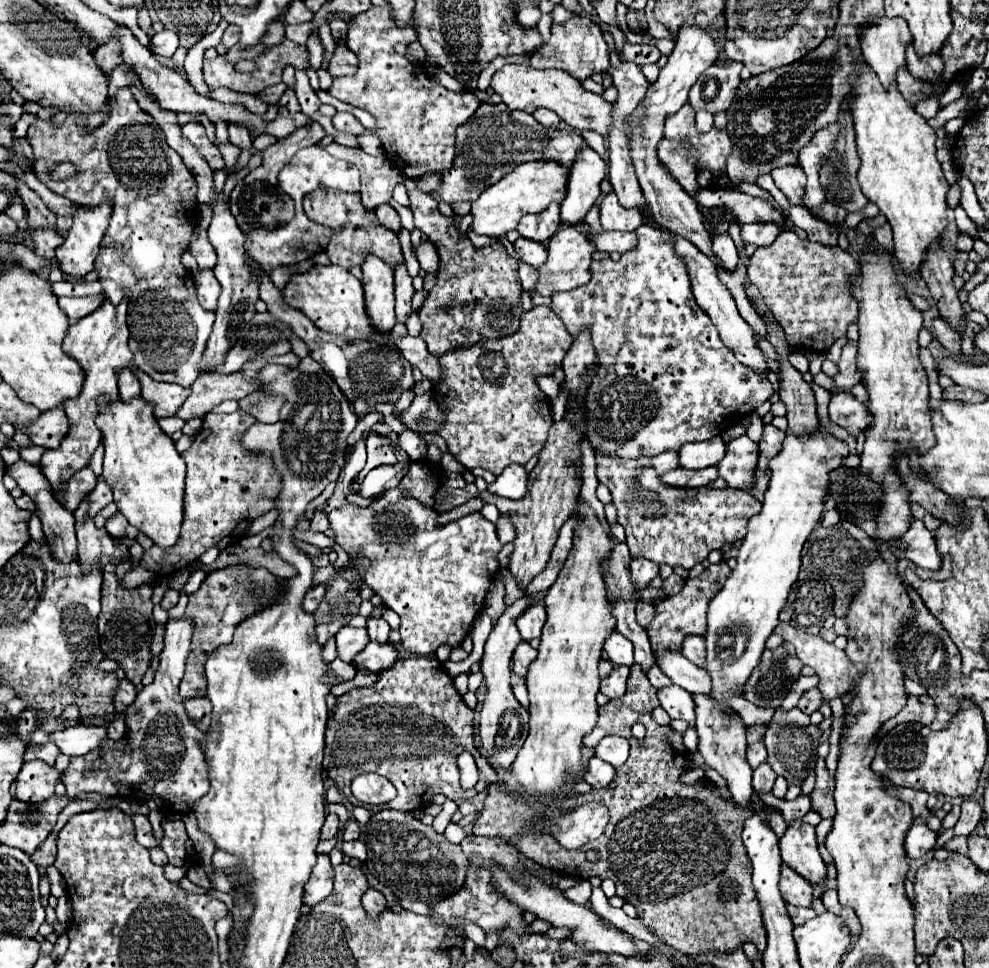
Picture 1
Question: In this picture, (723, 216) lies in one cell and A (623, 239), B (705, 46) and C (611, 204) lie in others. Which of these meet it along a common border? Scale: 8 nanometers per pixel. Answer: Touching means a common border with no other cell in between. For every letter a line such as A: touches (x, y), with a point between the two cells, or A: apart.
A: apart
B: touches (704, 225)
C: apart

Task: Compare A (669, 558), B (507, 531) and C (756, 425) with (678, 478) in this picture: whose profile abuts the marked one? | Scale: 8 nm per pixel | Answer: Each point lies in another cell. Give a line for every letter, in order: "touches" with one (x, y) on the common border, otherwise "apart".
A: touches (679, 487)
B: apart
C: apart

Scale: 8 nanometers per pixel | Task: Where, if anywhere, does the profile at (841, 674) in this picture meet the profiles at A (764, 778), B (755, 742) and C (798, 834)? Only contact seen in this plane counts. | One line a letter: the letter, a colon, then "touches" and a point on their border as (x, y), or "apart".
A: apart
B: apart
C: apart

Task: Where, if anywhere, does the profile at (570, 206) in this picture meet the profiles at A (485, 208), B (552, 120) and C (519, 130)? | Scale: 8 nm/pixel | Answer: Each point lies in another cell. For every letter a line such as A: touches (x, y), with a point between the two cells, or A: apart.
A: touches (566, 187)
B: apart
C: touches (576, 156)

